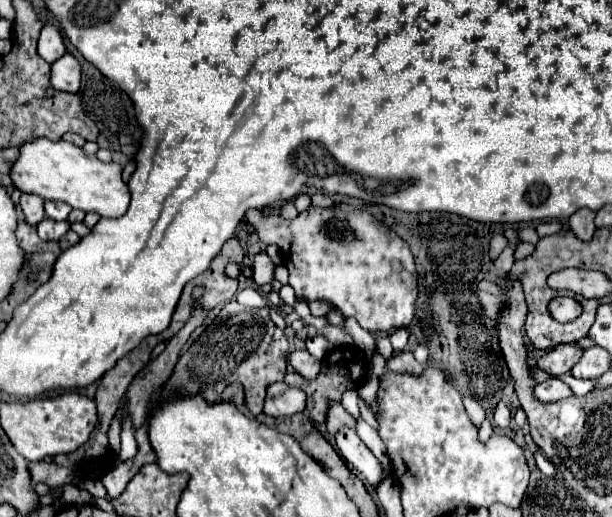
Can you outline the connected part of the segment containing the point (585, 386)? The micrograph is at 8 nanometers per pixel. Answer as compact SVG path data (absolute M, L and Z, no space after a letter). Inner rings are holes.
M569 372L560 375L558 378L566 382L575 395L582 396L593 390L596 386L596 380L581 380L574 378Z

